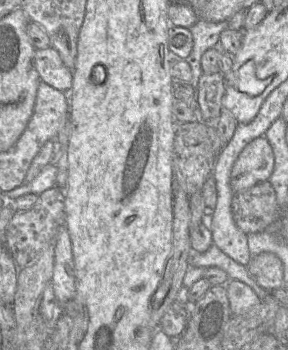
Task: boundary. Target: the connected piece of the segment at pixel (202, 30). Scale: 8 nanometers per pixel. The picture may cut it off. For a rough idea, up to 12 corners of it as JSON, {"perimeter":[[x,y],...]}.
{"perimeter":[[204,19],[190,28],[193,49],[185,59],[192,70],[190,84],[196,90],[203,74],[201,57],[219,47],[228,22]]}

